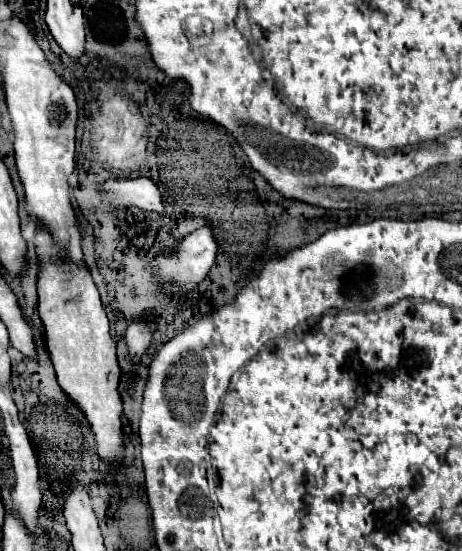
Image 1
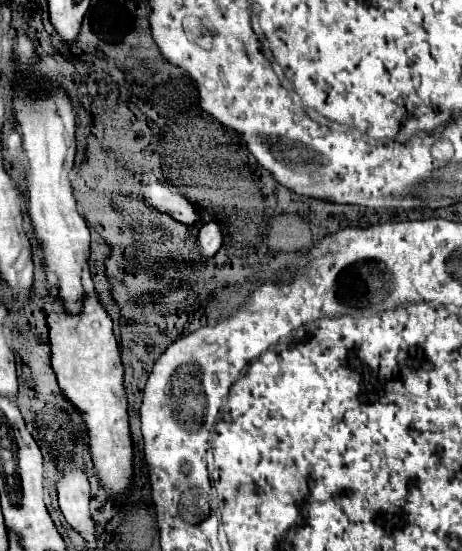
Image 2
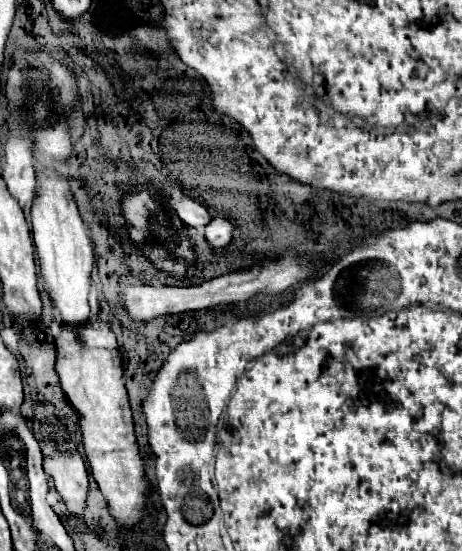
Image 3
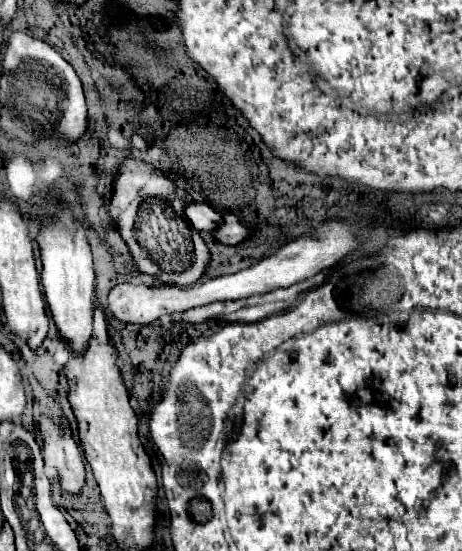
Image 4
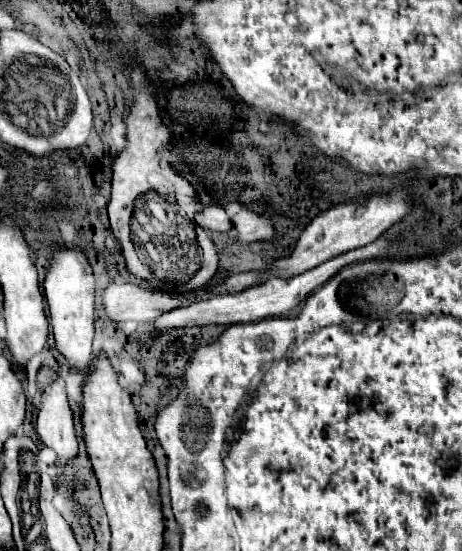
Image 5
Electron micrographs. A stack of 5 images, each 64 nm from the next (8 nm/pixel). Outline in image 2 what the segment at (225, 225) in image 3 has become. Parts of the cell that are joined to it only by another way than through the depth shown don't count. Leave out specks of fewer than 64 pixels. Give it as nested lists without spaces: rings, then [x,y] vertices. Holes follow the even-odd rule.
[[[210,220],[206,222],[202,228],[200,228],[200,250],[202,250],[202,260],[208,260],[212,258],[220,246],[222,246],[222,240],[224,240],[224,234],[222,234],[222,228],[216,220]]]

